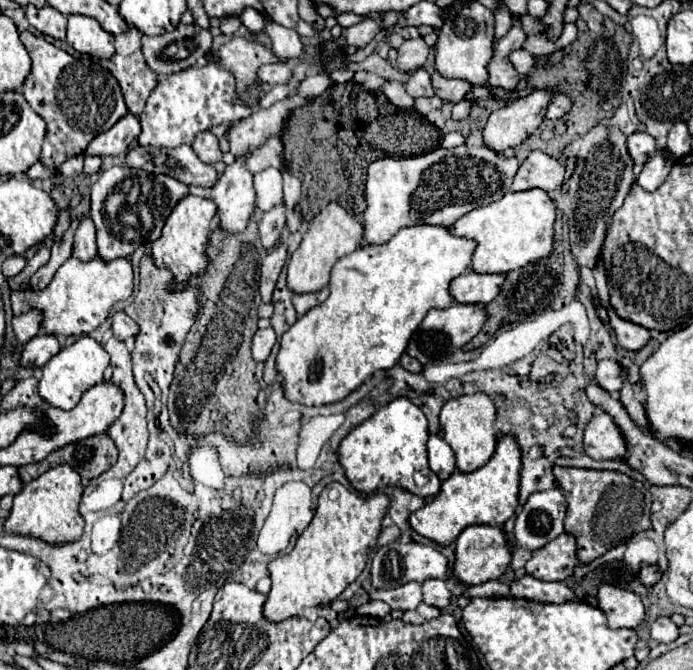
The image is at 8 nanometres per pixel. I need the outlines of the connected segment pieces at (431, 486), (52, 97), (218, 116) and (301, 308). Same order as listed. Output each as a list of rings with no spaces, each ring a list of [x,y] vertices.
[[[395,398],[347,434],[339,446],[339,462],[345,468],[351,486],[359,492],[375,492],[385,486],[401,486],[415,496],[429,498],[439,492],[441,480],[431,472],[427,464],[427,438],[429,428],[421,408],[405,398]]]
[[[25,30],[21,40],[33,60],[31,74],[23,84],[23,96],[46,122],[47,131],[42,145],[39,160],[50,168],[56,176],[61,175],[59,167],[67,158],[83,154],[87,144],[99,134],[109,130],[119,118],[127,114],[121,88],[117,80],[99,66],[97,60],[89,56],[73,58],[65,50],[53,46],[41,36]]]
[[[213,62],[205,66],[191,66],[187,70],[169,74],[159,80],[147,104],[139,116],[141,120],[141,146],[155,148],[177,148],[181,144],[193,144],[199,132],[211,130],[217,124],[233,124],[251,114],[251,108],[243,104],[235,104],[233,95],[236,94],[234,76],[215,66]]]
[[[313,292],[311,294],[295,294],[293,296],[293,306],[295,306],[297,314],[305,314],[313,306],[317,306],[317,298],[315,298]]]

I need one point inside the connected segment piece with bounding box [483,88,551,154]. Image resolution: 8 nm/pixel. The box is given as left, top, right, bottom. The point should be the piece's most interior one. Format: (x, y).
(510, 125)

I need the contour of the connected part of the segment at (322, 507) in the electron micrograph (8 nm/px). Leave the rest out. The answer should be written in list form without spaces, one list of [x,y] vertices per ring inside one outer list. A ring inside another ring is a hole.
[[[339,482],[327,484],[317,500],[315,516],[297,538],[295,548],[267,564],[271,592],[263,604],[263,616],[269,622],[283,622],[287,618],[301,616],[309,606],[333,602],[363,572],[367,554],[377,544],[387,506],[389,498],[385,494],[359,496]]]

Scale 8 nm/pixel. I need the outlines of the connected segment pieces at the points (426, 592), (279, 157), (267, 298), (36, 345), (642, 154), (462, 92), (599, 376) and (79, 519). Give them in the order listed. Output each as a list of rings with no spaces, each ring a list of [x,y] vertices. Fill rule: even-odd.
[[[425,580],[423,582],[423,602],[435,608],[447,608],[451,602],[451,592],[443,580]]]
[[[279,138],[267,140],[261,148],[257,148],[257,152],[253,152],[253,156],[247,160],[247,166],[251,170],[251,174],[261,172],[269,166],[281,168],[283,166],[283,144]]]
[[[277,242],[263,258],[261,262],[261,276],[259,276],[259,292],[261,292],[261,300],[267,304],[271,302],[271,294],[275,288],[275,282],[279,278],[279,272],[285,264],[287,258],[287,246],[283,242]]]
[[[39,334],[29,340],[21,352],[21,366],[41,368],[59,352],[59,342],[51,334]]]
[[[635,132],[627,140],[627,148],[635,164],[645,164],[651,156],[657,154],[657,140],[647,132]]]
[[[437,72],[431,76],[431,80],[433,80],[433,90],[435,90],[435,94],[437,94],[441,100],[447,100],[447,102],[451,102],[451,104],[461,102],[461,100],[467,96],[467,92],[471,90],[471,84],[469,84],[469,82],[465,82],[465,80],[449,80],[449,78],[443,78],[443,76],[437,74]]]
[[[601,360],[595,370],[595,382],[605,390],[605,392],[619,392],[623,386],[623,372],[621,366],[613,360]]]
[[[59,464],[33,482],[25,484],[21,492],[13,498],[13,508],[3,528],[7,534],[31,536],[47,544],[69,544],[81,538],[83,534],[83,516],[79,514],[81,502],[81,476],[69,468],[69,464]]]

